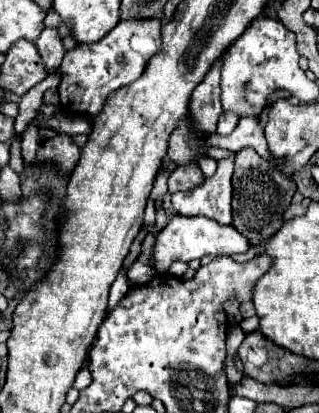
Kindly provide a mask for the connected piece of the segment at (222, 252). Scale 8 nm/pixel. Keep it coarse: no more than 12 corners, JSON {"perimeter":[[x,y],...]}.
{"perimeter":[[173,216],[157,234],[155,264],[235,256],[251,248],[233,226]]}

